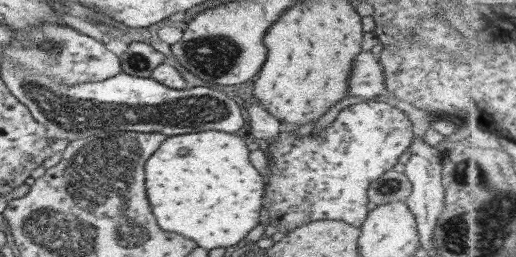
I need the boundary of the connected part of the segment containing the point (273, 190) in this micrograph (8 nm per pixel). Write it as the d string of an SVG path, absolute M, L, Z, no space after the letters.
M371 99L343 108L317 136L312 133L295 136L293 132L297 125L280 122L279 136L265 148L265 154L261 154L267 158L269 170L263 196L263 212L267 214L265 217L269 225L275 226L279 232L288 232L309 222L329 220L359 228L368 214L364 208L368 202L367 187L380 174L391 170L399 156L408 150L414 139L412 127L412 122L403 112L385 102Z

